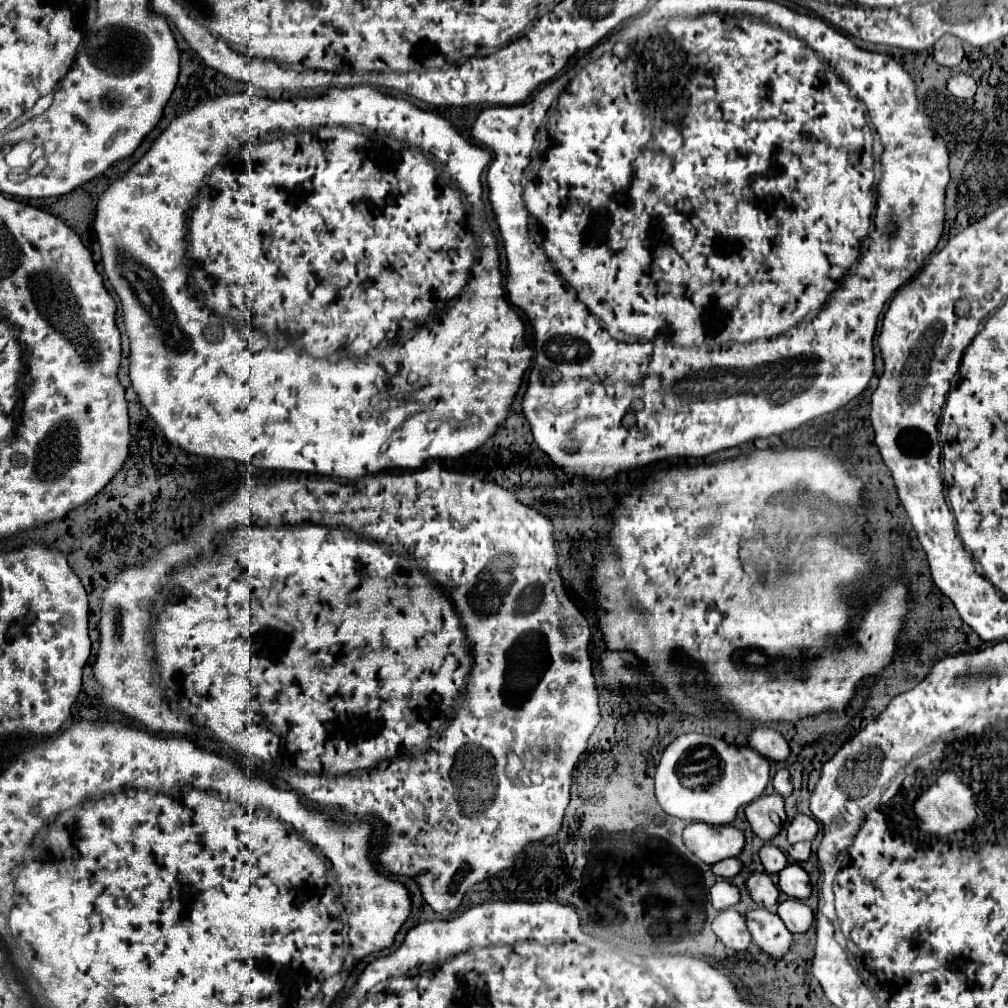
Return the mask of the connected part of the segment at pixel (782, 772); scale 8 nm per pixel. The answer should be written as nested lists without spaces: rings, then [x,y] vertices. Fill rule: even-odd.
[[[781,768],[777,770],[777,774],[775,774],[775,778],[773,778],[773,786],[775,786],[775,790],[777,790],[783,798],[787,798],[787,796],[793,792],[793,784],[787,769]]]

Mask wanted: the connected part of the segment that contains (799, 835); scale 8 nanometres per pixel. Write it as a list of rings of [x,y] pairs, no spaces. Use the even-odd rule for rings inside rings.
[[[797,816],[789,828],[787,828],[787,836],[789,836],[789,844],[801,842],[801,840],[813,840],[817,836],[817,822],[811,816]]]

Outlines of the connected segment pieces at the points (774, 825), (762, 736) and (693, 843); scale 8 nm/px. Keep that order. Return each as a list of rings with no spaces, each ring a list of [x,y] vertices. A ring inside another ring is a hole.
[[[771,794],[771,796],[753,800],[745,808],[745,816],[751,824],[751,830],[763,842],[769,842],[773,836],[777,836],[787,820],[785,810],[783,810],[783,798],[779,794]]]
[[[755,726],[751,730],[749,746],[773,762],[785,762],[791,754],[787,740],[777,730],[771,730],[765,726]]]
[[[693,822],[683,830],[685,846],[705,864],[713,866],[717,860],[739,856],[745,848],[745,834],[733,826],[707,826]]]

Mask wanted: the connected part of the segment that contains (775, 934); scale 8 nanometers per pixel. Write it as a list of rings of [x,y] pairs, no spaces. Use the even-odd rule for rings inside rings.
[[[767,908],[749,910],[745,916],[753,942],[771,958],[781,960],[793,944],[793,934],[787,930],[785,922]]]

